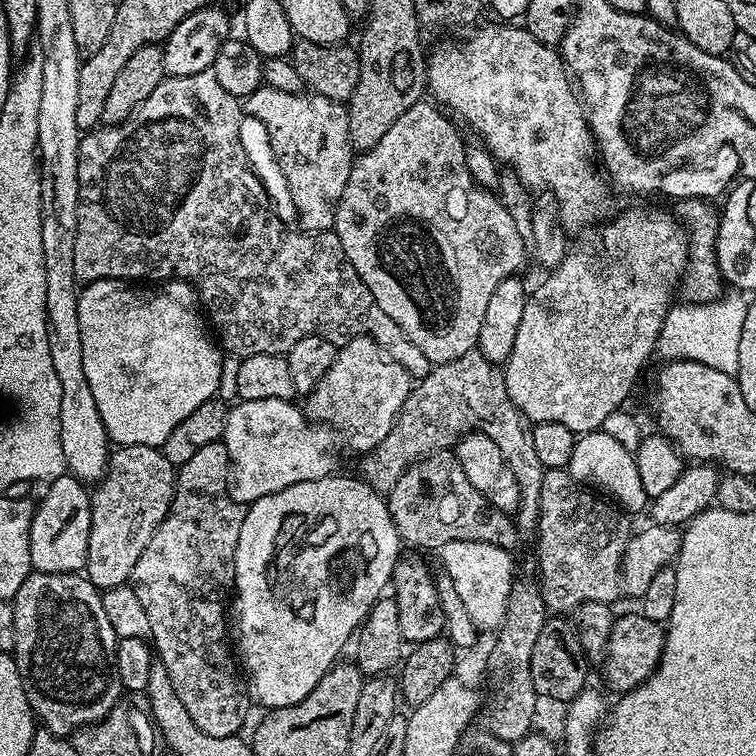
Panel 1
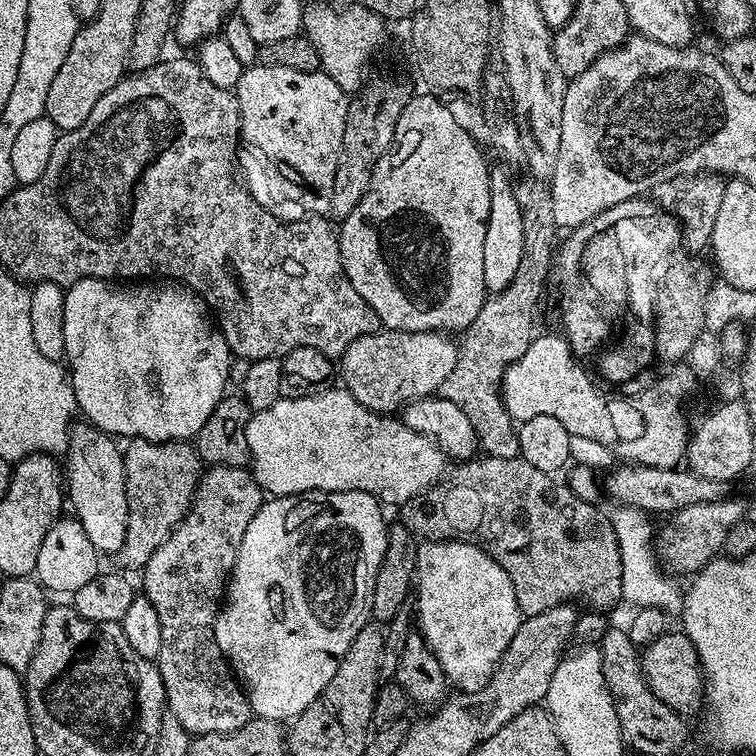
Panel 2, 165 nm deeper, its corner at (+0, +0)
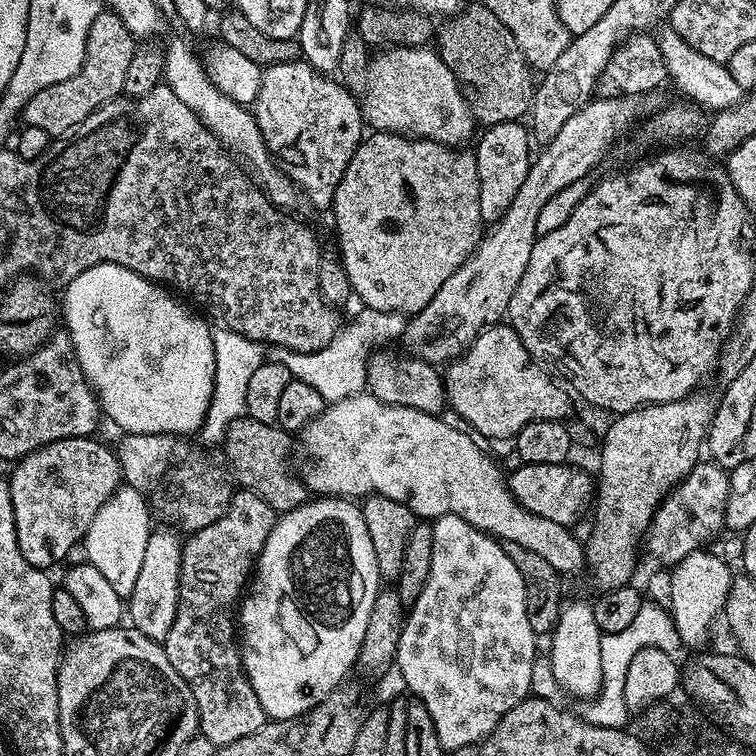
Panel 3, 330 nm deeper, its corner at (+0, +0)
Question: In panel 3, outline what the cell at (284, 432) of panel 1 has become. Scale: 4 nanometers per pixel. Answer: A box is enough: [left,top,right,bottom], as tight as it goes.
[302,394,586,573]

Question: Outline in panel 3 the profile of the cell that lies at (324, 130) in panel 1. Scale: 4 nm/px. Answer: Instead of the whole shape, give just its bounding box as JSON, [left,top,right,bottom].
[254,58,366,210]

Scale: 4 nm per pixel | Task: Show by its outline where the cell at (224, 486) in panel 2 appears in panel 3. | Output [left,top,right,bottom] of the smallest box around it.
[162,490,277,746]

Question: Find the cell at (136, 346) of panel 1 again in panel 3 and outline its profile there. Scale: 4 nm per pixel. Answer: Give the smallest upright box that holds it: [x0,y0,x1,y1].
[62,264,214,438]

